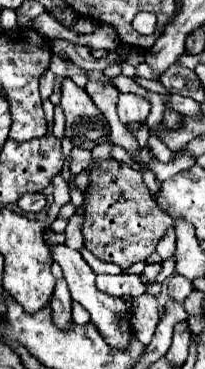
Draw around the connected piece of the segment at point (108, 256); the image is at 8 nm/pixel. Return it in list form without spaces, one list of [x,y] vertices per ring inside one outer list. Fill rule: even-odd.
[[[73,147],[69,161],[71,173],[81,173],[83,169],[91,167],[95,181],[95,187],[85,197],[85,249],[91,251],[97,259],[105,263],[117,263],[123,269],[137,261],[145,261],[155,251],[167,229],[173,227],[173,219],[155,205],[147,185],[143,185],[141,173],[125,163],[117,163],[115,159],[105,159],[93,167],[91,151],[79,147]]]

